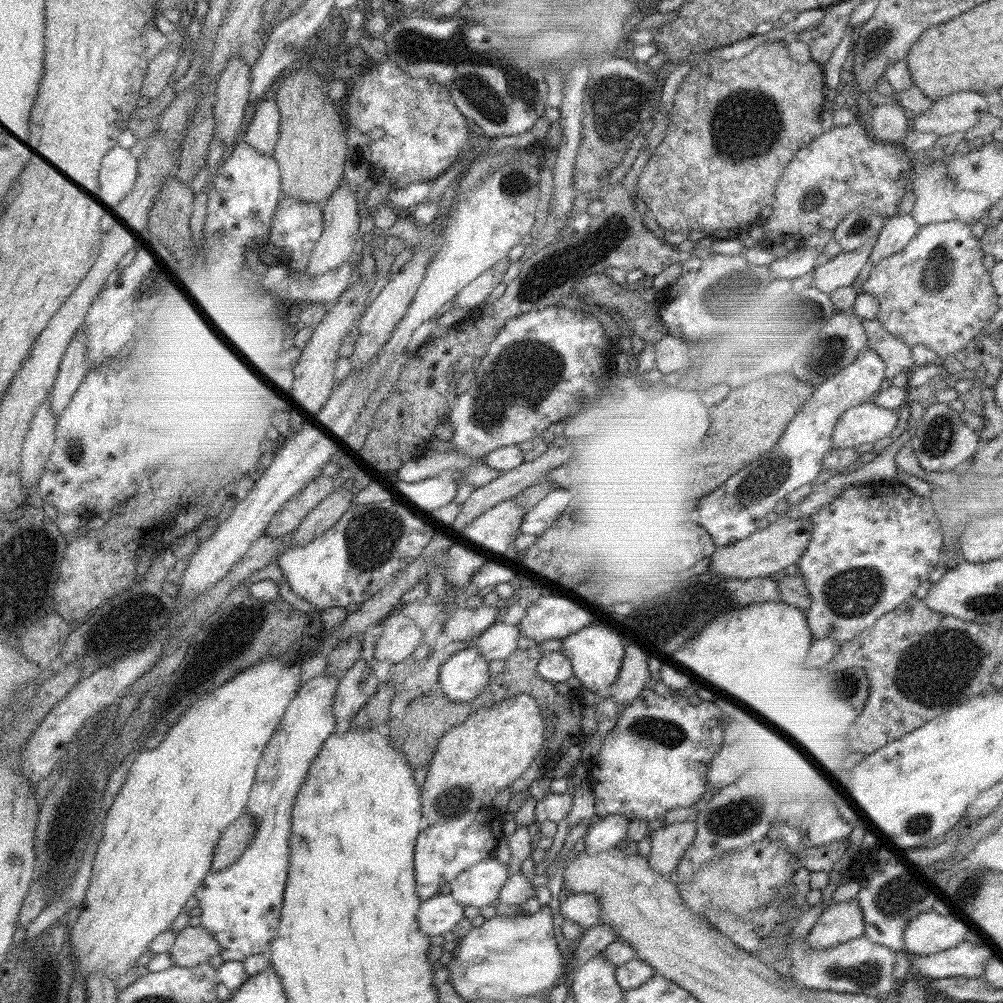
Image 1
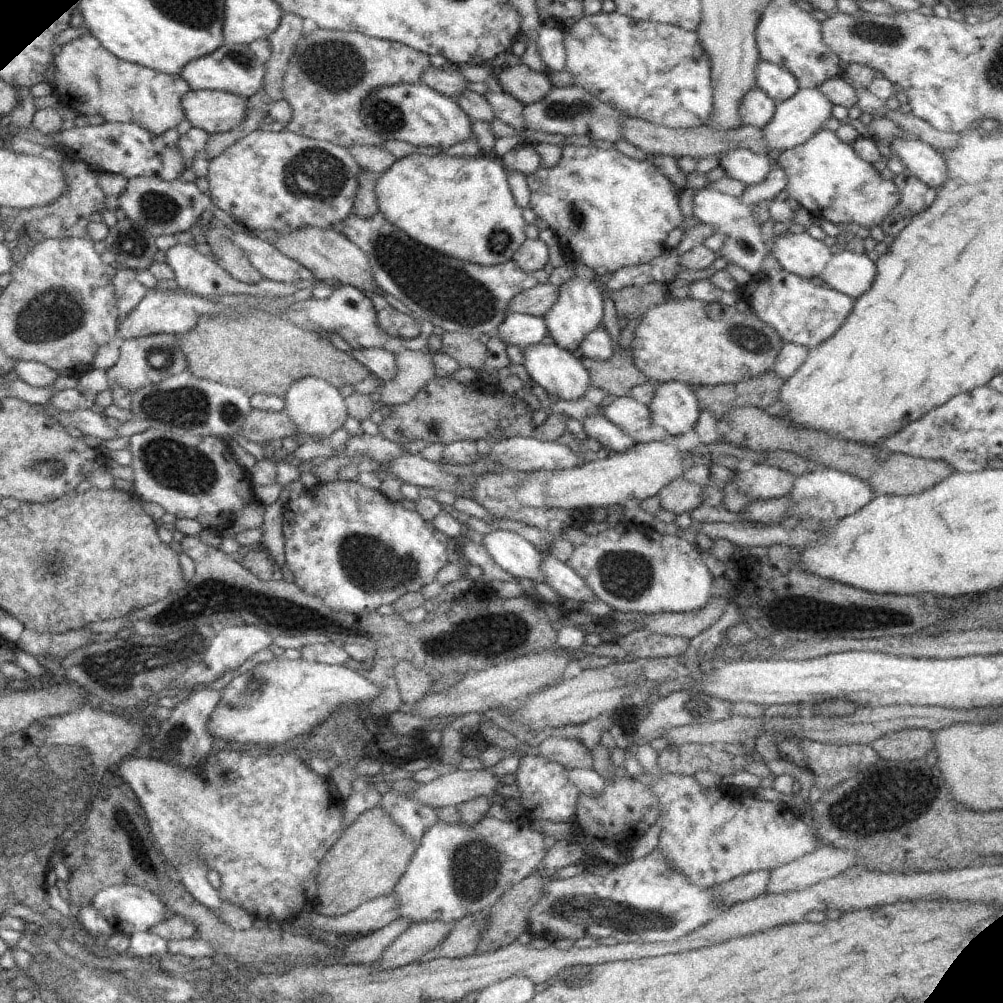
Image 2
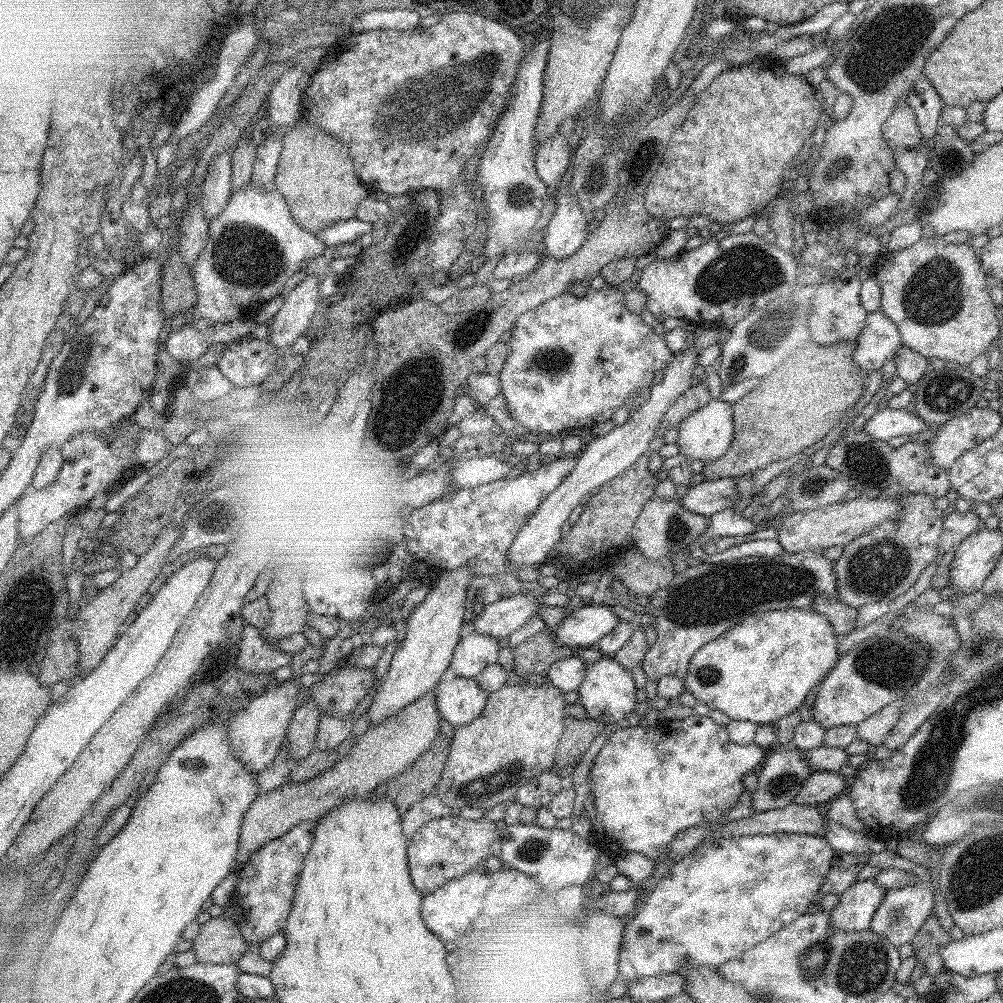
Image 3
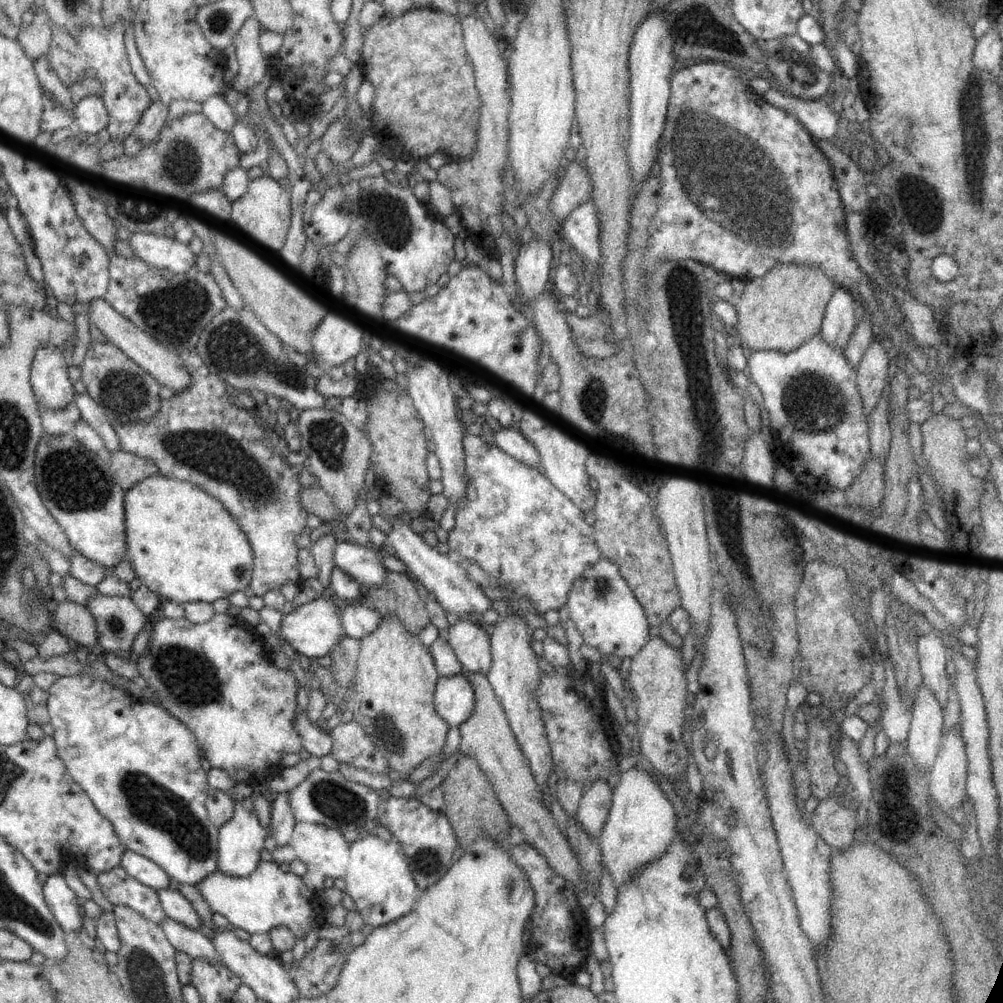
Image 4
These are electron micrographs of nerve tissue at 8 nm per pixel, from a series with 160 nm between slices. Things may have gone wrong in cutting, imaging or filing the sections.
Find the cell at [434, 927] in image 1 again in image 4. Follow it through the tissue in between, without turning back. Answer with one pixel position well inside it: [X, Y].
[378, 878]

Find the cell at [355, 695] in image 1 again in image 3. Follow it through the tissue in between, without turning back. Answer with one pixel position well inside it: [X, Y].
[332, 732]

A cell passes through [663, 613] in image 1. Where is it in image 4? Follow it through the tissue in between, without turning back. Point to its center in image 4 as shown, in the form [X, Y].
[196, 437]

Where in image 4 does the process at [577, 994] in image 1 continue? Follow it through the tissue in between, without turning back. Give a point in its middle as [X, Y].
[242, 841]

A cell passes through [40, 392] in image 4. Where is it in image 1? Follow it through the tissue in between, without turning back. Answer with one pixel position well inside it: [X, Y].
[991, 537]

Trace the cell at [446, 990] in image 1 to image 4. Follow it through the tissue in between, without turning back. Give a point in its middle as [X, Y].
[317, 971]

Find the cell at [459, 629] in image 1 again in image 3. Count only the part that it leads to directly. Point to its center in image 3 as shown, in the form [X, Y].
[499, 619]

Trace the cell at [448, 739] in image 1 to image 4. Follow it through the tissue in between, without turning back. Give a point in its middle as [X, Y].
[395, 683]

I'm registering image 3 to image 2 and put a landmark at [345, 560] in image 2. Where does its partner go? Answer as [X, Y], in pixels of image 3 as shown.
[558, 346]

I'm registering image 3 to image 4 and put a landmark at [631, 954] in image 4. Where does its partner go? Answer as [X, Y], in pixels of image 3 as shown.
[202, 869]

